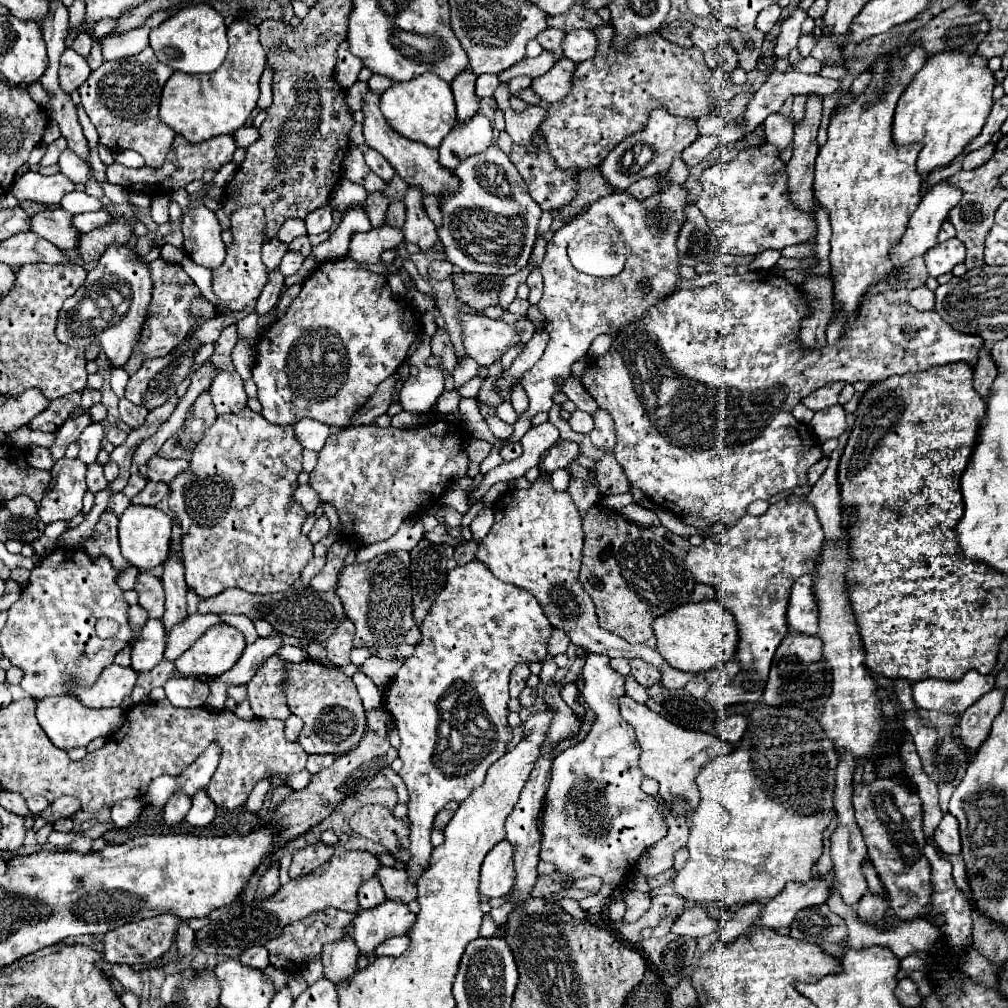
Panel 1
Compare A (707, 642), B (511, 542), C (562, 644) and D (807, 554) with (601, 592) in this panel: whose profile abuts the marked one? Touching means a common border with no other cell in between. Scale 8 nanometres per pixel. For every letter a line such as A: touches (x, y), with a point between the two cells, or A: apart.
A: touches (665, 613)
B: touches (591, 597)
C: apart
D: touches (687, 567)

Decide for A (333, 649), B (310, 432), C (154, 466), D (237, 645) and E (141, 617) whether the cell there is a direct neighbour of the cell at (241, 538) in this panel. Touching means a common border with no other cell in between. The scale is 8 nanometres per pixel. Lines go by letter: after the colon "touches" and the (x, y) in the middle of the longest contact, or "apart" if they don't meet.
A: apart
B: touches (296, 437)
C: touches (181, 473)
D: apart
E: apart

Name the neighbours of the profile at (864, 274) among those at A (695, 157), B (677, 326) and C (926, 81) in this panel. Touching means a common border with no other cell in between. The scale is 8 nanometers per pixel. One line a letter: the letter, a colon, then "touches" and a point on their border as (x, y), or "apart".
A: apart
B: touches (859, 309)
C: touches (892, 122)

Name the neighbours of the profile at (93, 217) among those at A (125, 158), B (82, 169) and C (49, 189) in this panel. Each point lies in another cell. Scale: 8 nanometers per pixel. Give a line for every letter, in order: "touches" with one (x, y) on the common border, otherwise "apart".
A: apart
B: apart
C: apart

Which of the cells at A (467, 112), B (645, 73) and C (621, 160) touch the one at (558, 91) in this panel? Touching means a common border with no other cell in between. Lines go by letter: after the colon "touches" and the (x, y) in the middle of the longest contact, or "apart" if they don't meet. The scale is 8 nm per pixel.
A: apart
B: touches (569, 87)
C: apart

